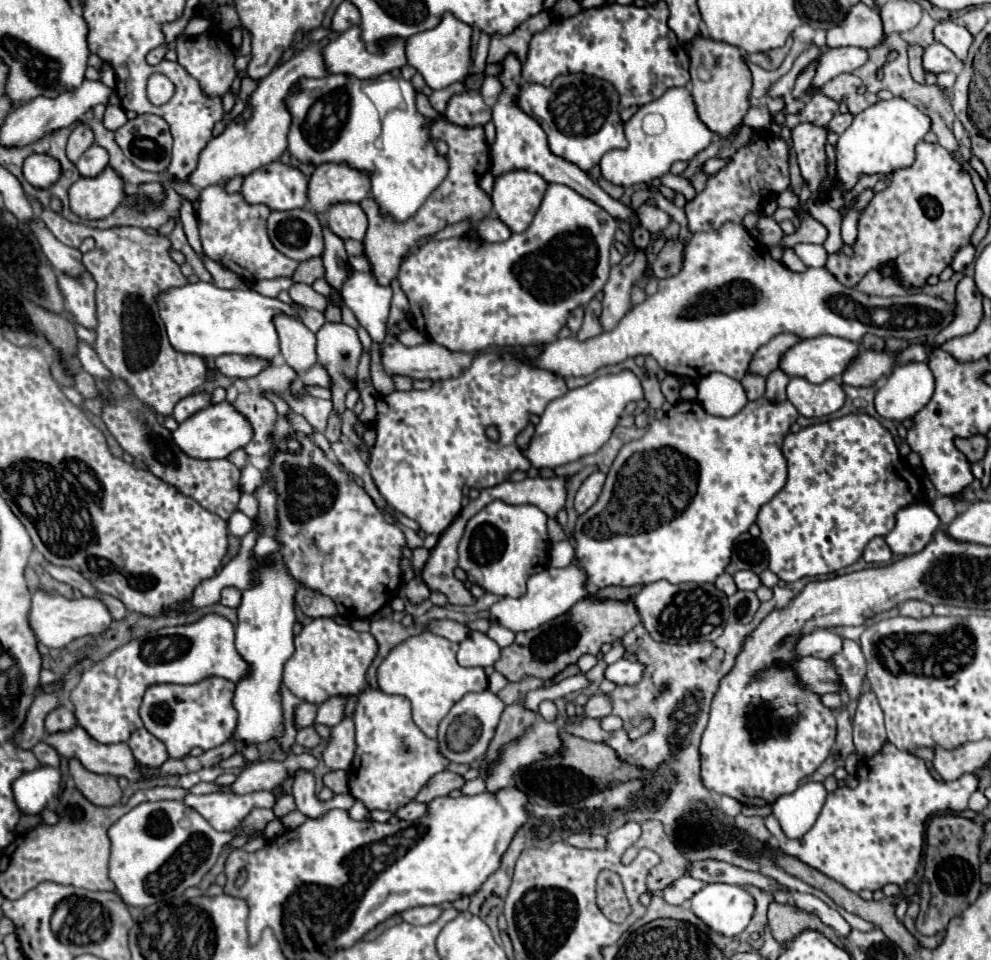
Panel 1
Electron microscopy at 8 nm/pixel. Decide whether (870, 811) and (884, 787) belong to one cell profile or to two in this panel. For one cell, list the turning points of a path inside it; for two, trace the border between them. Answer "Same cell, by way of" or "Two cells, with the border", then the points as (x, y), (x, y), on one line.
Same cell, by way of (871, 812)

